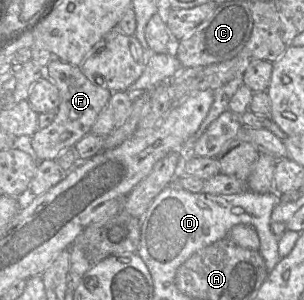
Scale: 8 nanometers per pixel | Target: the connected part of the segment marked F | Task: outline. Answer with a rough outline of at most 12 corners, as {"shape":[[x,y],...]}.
{"shape":[[49,61],[58,88],[52,123],[31,136],[38,161],[89,134],[112,94],[81,66]]}

